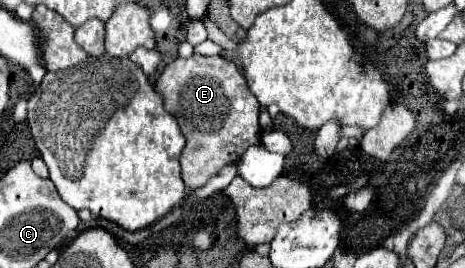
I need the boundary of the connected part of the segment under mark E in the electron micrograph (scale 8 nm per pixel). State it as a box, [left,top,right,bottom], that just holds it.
[155,57,261,189]

